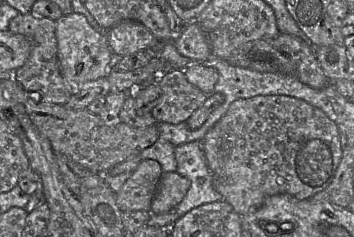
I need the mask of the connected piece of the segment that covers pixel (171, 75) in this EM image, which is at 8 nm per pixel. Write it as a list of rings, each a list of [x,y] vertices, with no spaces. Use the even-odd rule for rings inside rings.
[[[181,69],[163,71],[154,81],[161,88],[159,102],[151,111],[157,122],[186,122],[209,96],[191,84]]]

